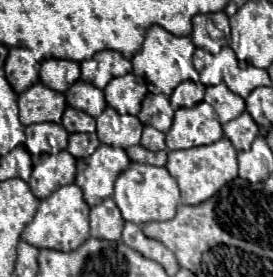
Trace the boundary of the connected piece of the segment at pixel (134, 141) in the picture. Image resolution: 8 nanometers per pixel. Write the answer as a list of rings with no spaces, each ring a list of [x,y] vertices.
[[[106,107],[104,113],[96,118],[96,134],[100,143],[112,147],[132,147],[140,143],[144,125],[134,115],[120,115],[116,109]]]

